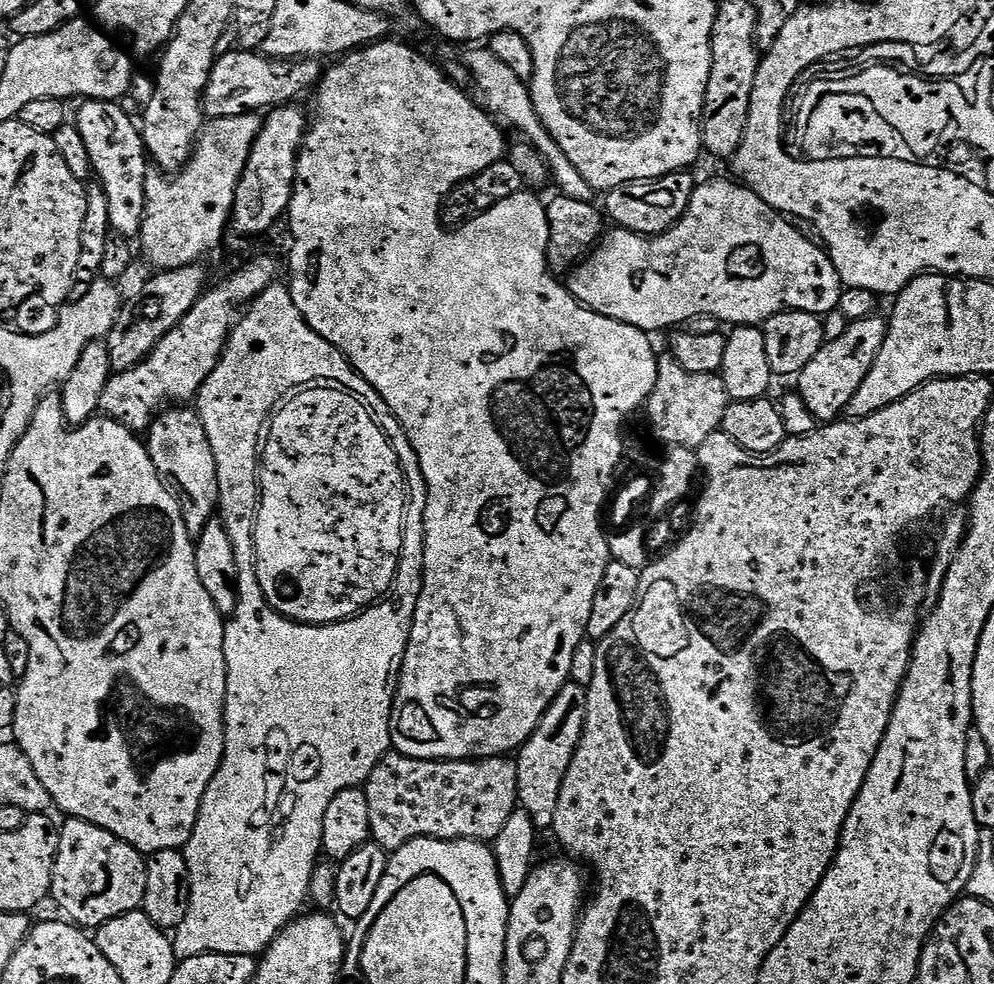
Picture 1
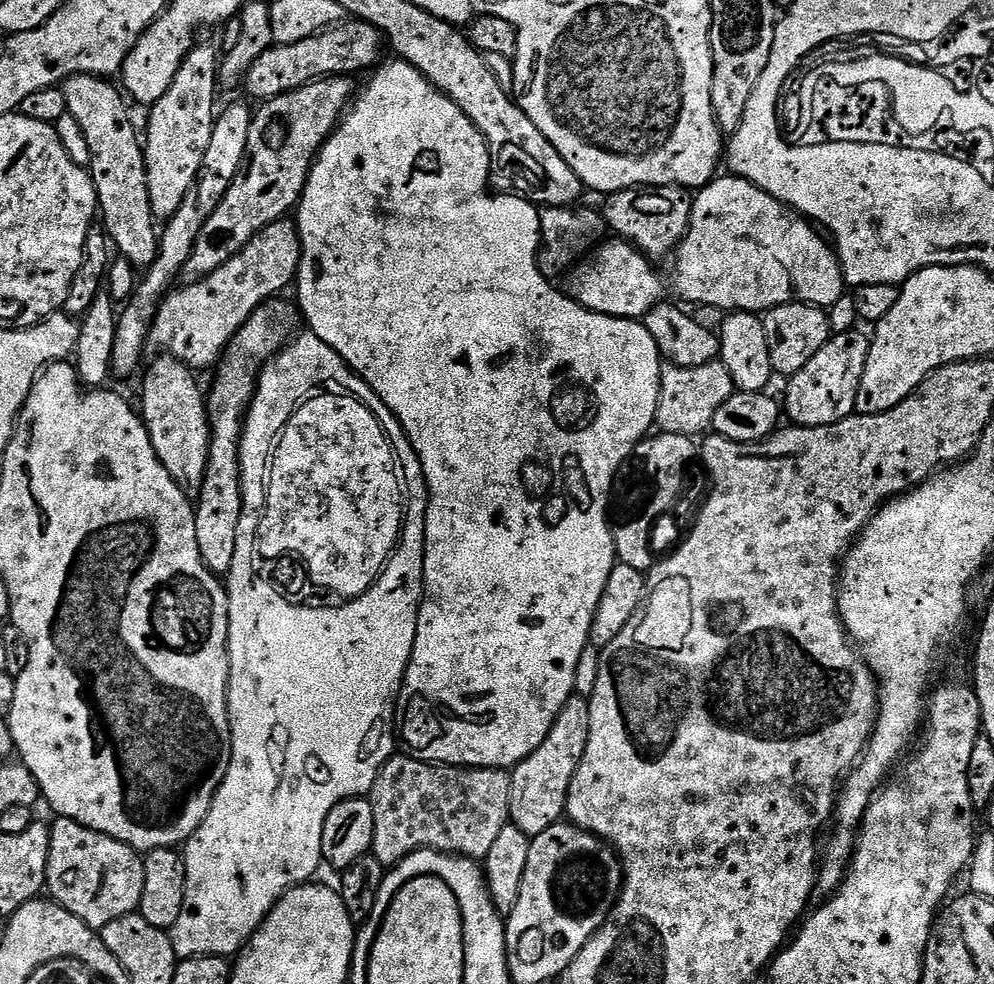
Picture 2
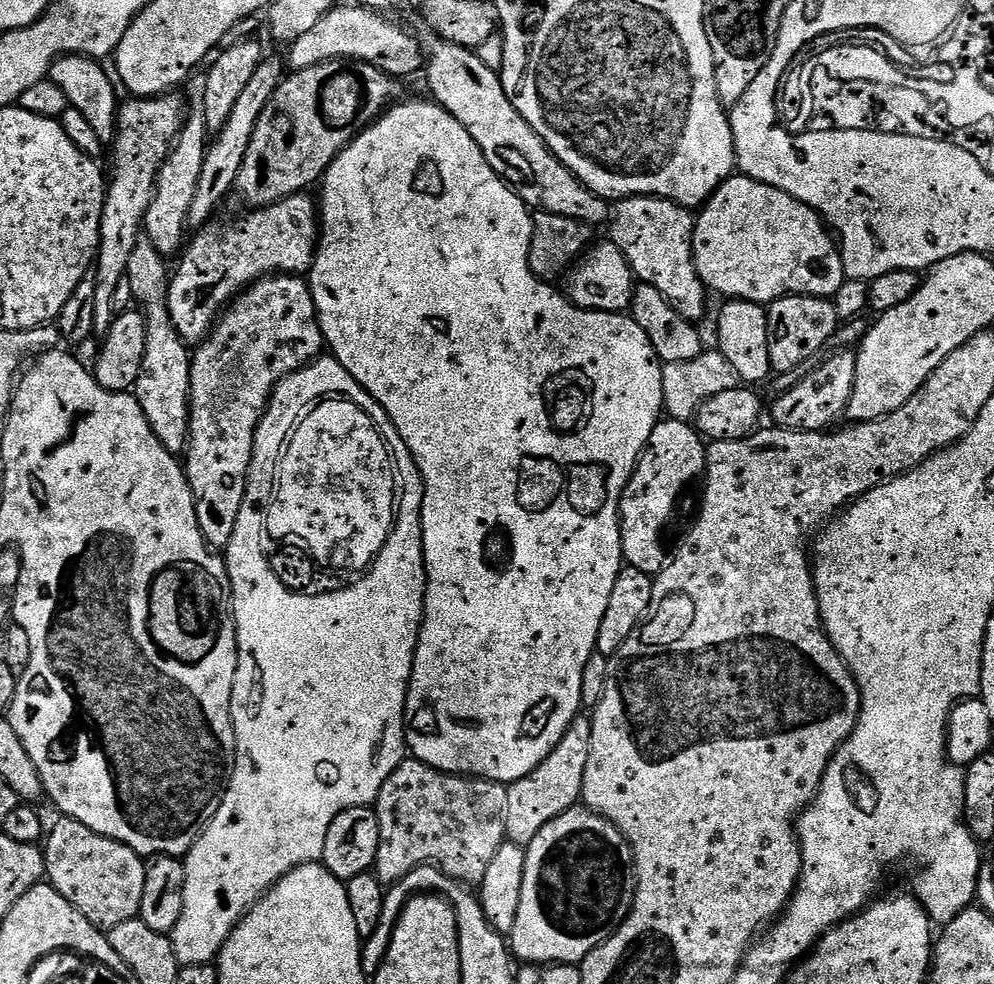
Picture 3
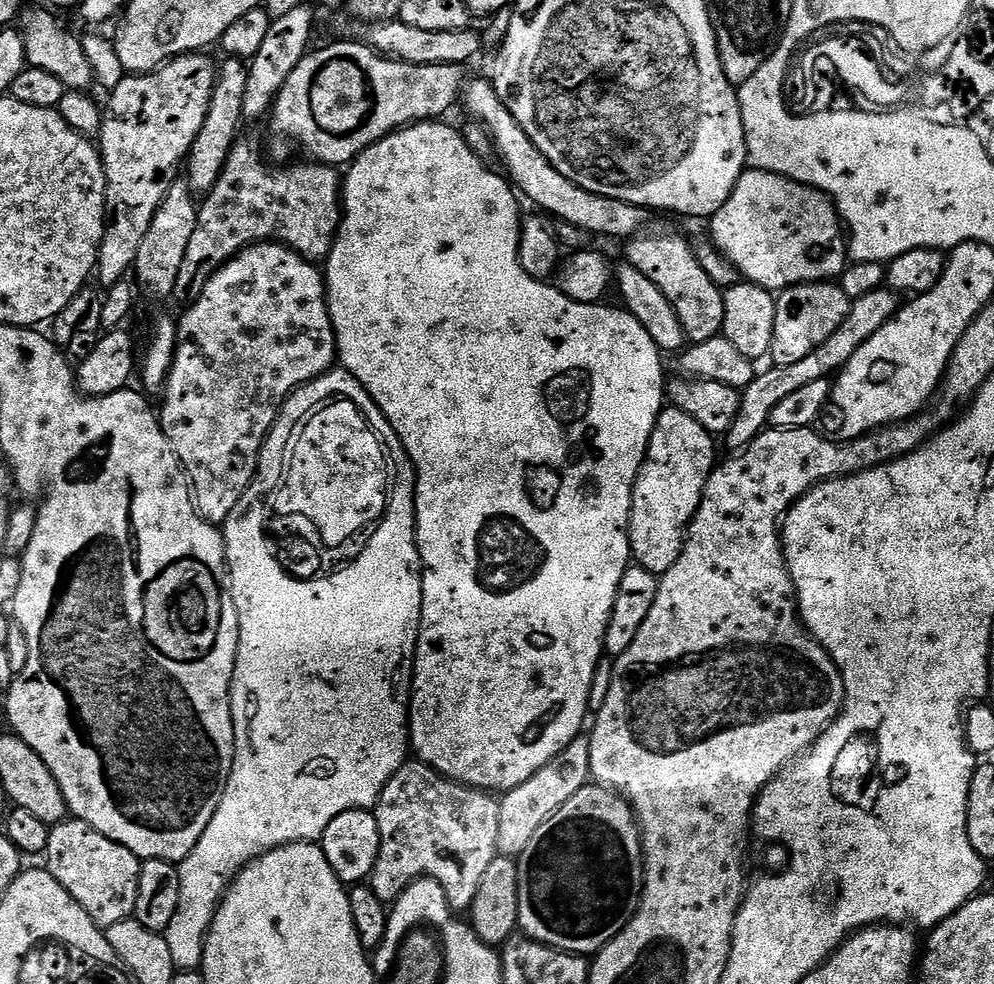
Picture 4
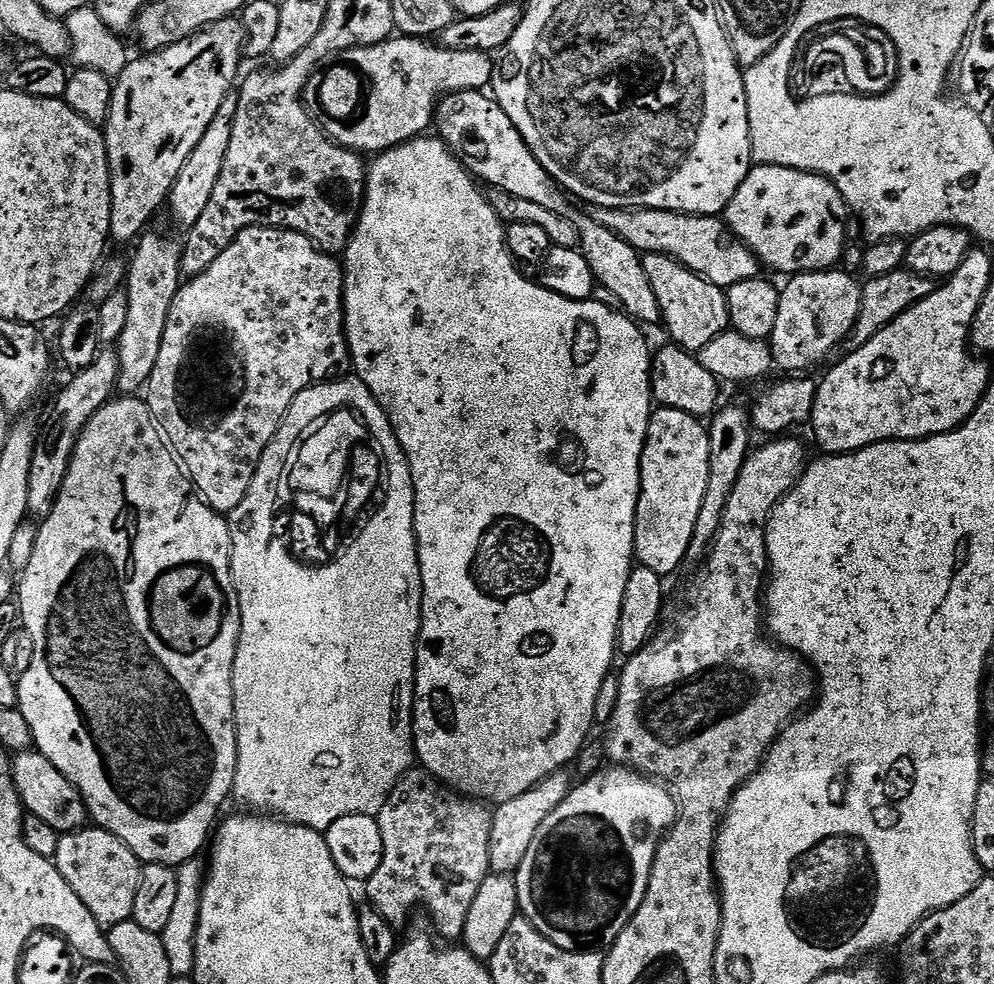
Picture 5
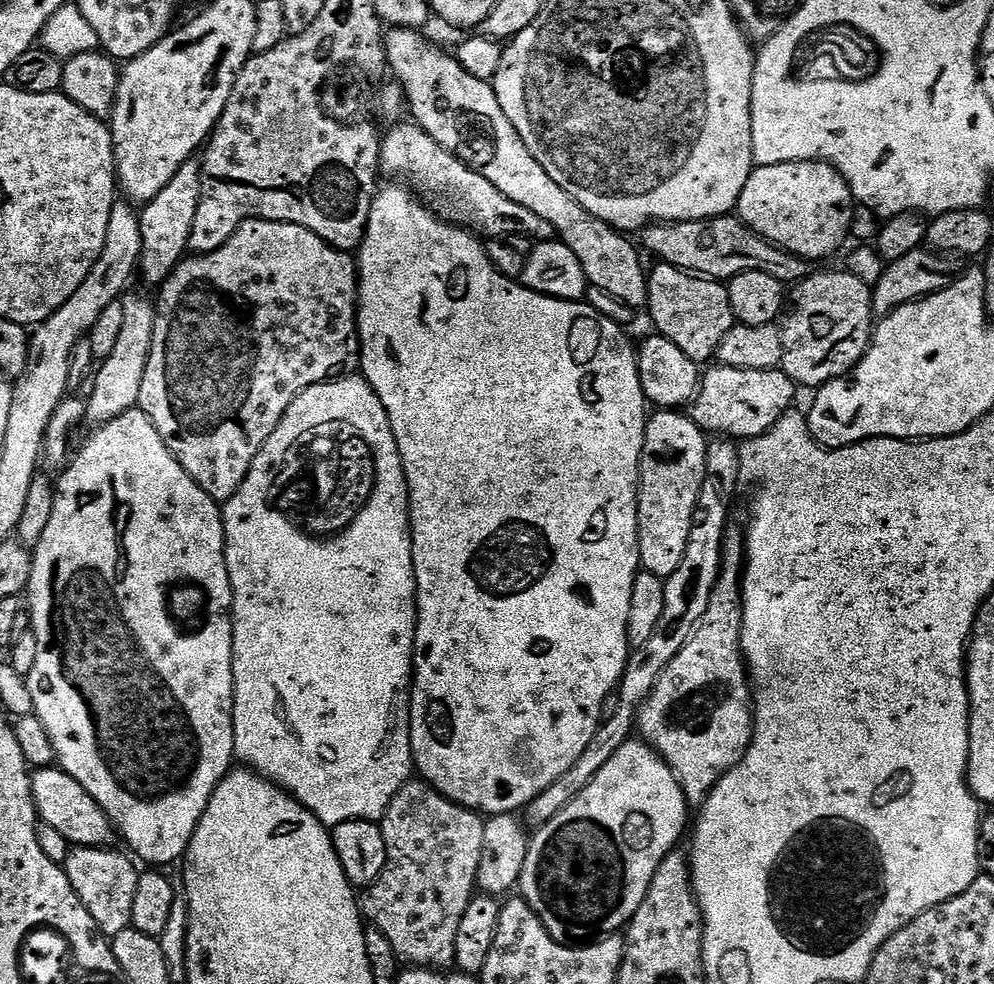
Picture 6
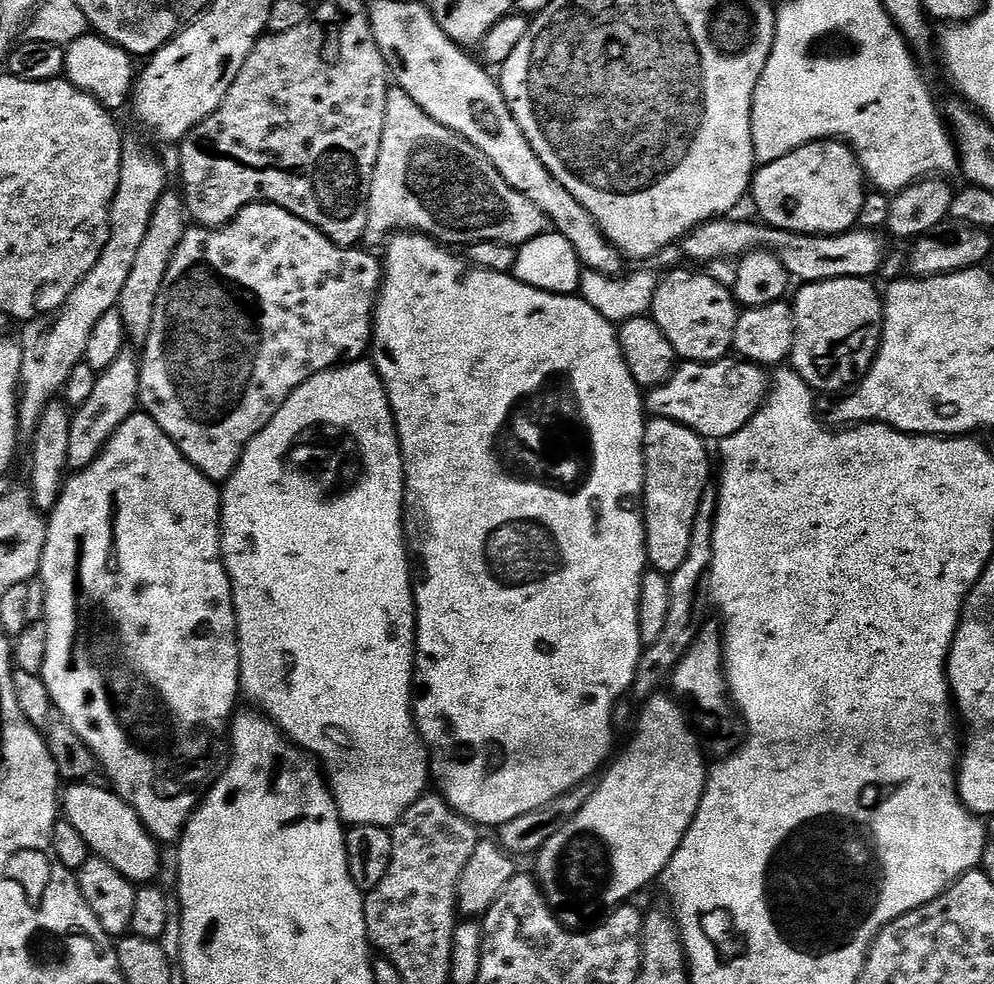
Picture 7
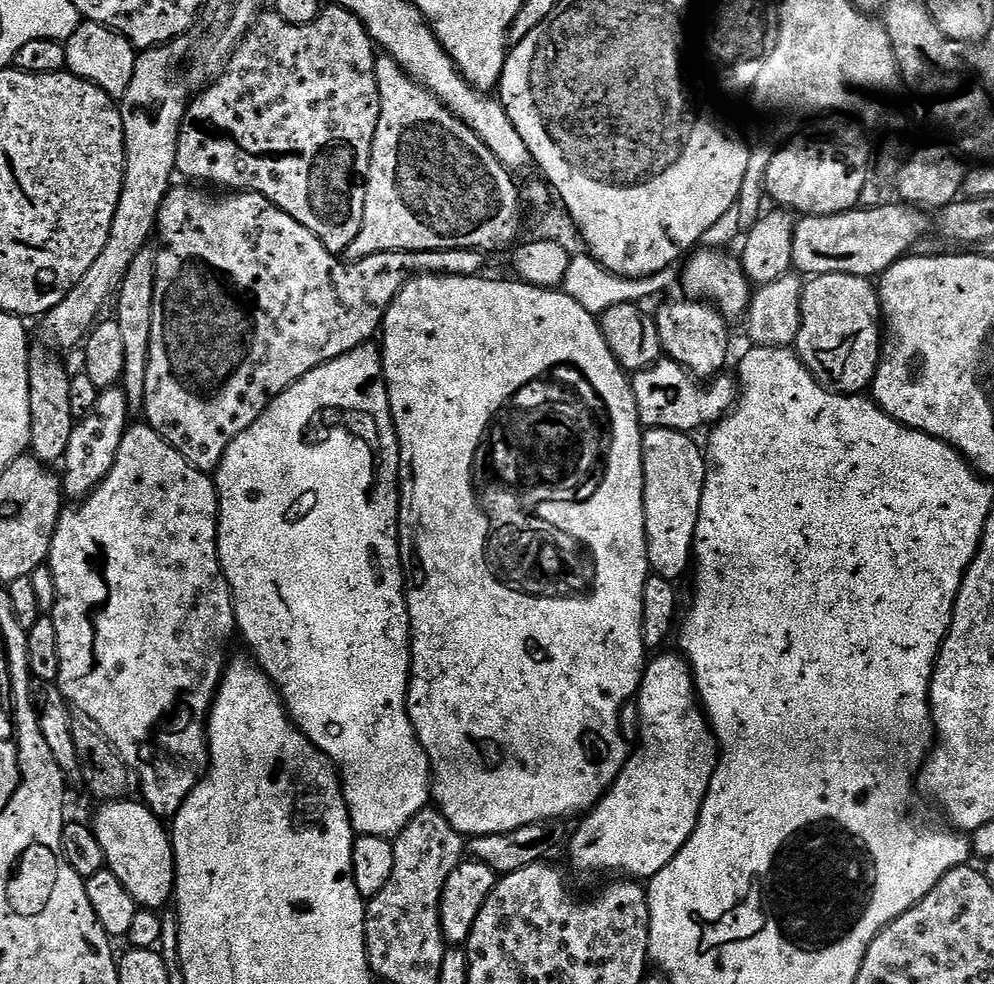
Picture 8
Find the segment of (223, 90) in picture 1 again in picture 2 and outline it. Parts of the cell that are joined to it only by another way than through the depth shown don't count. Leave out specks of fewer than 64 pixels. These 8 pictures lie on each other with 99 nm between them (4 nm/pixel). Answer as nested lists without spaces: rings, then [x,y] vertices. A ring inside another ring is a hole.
[[[353,19],[351,23],[349,28],[333,26],[302,42],[276,44],[268,48],[266,54],[262,54],[262,58],[250,66],[242,85],[243,91],[248,91],[256,102],[263,102],[298,90],[316,80],[323,80],[325,76],[348,78],[351,72],[367,73],[375,69],[381,63],[380,55],[385,48],[382,33],[373,24],[365,24],[362,20]]]

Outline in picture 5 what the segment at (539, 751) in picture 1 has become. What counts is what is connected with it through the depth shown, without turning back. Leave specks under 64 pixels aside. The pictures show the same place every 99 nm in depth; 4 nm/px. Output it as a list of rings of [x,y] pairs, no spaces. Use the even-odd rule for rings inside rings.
[[[561,770],[550,774],[542,782],[538,782],[526,794],[518,794],[518,798],[510,798],[510,802],[495,805],[492,812],[492,829],[490,830],[490,869],[492,872],[515,874],[522,866],[522,858],[530,850],[530,842],[534,842],[534,834],[550,814],[563,800],[572,793],[574,787],[573,773]]]

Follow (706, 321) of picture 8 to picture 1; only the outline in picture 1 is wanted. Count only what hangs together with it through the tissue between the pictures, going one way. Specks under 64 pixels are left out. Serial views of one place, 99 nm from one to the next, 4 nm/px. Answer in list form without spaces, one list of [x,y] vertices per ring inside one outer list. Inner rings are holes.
[[[688,170],[672,172],[657,180],[632,180],[629,184],[612,188],[606,193],[607,219],[615,227],[625,228],[627,232],[637,232],[640,236],[660,236],[668,232],[683,218],[684,211],[688,209],[692,192],[697,185],[697,181],[692,180],[692,174]]]

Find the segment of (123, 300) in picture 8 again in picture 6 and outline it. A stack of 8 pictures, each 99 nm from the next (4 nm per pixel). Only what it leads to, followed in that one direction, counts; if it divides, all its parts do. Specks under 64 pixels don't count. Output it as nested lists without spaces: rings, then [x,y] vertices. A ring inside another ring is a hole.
[[[193,158],[180,167],[178,174],[166,182],[162,190],[140,212],[142,226],[142,254],[138,265],[139,275],[148,284],[163,286],[170,274],[185,259],[188,243],[194,230],[194,217],[198,214],[198,202],[202,198],[204,170],[199,159]]]

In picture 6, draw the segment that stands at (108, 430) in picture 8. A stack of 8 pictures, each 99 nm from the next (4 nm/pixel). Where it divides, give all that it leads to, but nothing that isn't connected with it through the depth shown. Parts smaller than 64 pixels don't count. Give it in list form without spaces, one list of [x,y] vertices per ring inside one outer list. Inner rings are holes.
[[[144,296],[123,297],[122,330],[114,341],[110,358],[99,361],[90,381],[92,393],[86,396],[85,421],[92,426],[103,426],[122,418],[130,409],[137,407],[142,394],[142,378],[146,375],[146,362],[150,362],[150,346],[154,342],[154,322],[156,306]]]

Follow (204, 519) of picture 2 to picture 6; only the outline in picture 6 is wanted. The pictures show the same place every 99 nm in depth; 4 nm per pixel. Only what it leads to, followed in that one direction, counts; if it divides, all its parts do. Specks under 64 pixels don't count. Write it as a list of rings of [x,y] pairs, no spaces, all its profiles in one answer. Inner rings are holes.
[[[244,220],[238,230],[218,250],[203,254],[192,254],[180,261],[170,274],[170,278],[159,289],[160,300],[155,301],[156,321],[154,322],[154,342],[150,346],[150,362],[146,362],[146,375],[142,378],[142,394],[139,407],[154,422],[154,430],[162,434],[162,442],[176,455],[176,461],[218,502],[234,498],[238,486],[246,482],[250,466],[262,450],[266,438],[274,434],[282,414],[290,410],[290,402],[302,390],[315,384],[323,384],[337,374],[352,374],[360,367],[360,331],[356,325],[356,309],[360,294],[358,260],[351,251],[331,248],[318,234],[297,224],[274,222],[273,220]]]

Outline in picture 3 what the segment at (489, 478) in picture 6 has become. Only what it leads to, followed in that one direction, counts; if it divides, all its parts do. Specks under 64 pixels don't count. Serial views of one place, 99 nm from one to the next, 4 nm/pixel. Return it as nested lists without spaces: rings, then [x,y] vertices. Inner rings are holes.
[[[431,99],[408,100],[405,104],[396,102],[388,111],[354,137],[347,148],[341,150],[336,160],[328,167],[322,177],[324,193],[318,196],[318,215],[320,217],[320,238],[316,245],[316,257],[312,263],[312,271],[307,273],[308,289],[312,291],[316,314],[320,318],[320,329],[324,335],[324,343],[330,349],[331,355],[361,384],[375,400],[386,410],[390,422],[396,428],[396,433],[406,442],[416,463],[420,477],[424,479],[424,505],[420,511],[420,529],[424,531],[424,573],[428,584],[424,588],[424,623],[420,629],[420,640],[416,644],[412,681],[408,684],[408,701],[404,707],[406,721],[406,748],[415,759],[436,768],[439,772],[454,772],[457,776],[481,776],[483,780],[496,780],[505,786],[513,784],[530,774],[558,746],[566,734],[566,730],[581,715],[582,705],[582,670],[586,670],[586,662],[590,662],[596,651],[598,630],[602,626],[602,618],[606,618],[606,606],[610,606],[610,594],[614,594],[614,582],[618,582],[618,574],[622,567],[624,551],[620,541],[620,502],[626,495],[628,480],[639,462],[644,448],[648,444],[651,432],[662,419],[664,395],[662,394],[661,361],[656,359],[656,351],[646,338],[646,330],[638,326],[631,315],[619,312],[589,312],[587,308],[578,308],[567,295],[555,292],[551,283],[539,280],[530,270],[528,255],[532,241],[532,218],[524,199],[516,189],[509,186],[501,176],[486,162],[482,150],[478,150],[478,142],[466,134],[466,126],[458,122],[445,108]]]

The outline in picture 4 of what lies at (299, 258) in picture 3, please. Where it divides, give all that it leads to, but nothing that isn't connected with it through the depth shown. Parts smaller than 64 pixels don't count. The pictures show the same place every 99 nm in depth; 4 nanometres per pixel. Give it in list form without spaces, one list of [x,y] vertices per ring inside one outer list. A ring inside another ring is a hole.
[[[238,142],[228,155],[226,166],[212,187],[203,197],[198,208],[198,222],[194,234],[190,234],[190,246],[186,246],[186,258],[182,261],[182,270],[178,270],[178,282],[175,295],[195,298],[210,282],[210,278],[233,256],[257,242],[279,242],[293,248],[294,251],[313,262],[327,261],[332,244],[336,241],[336,232],[340,229],[342,215],[342,176],[335,167],[319,162],[292,164],[289,168],[276,168],[271,172],[264,156],[256,148],[244,142]]]

